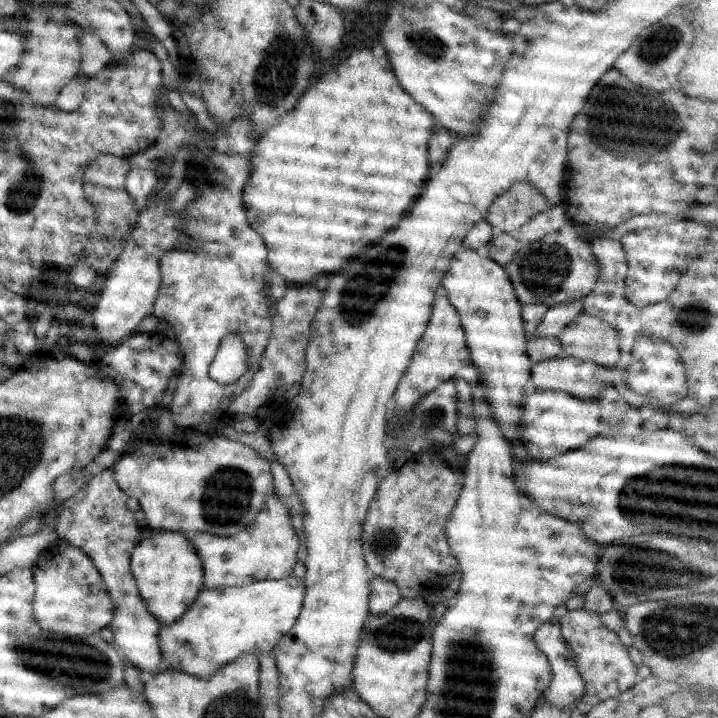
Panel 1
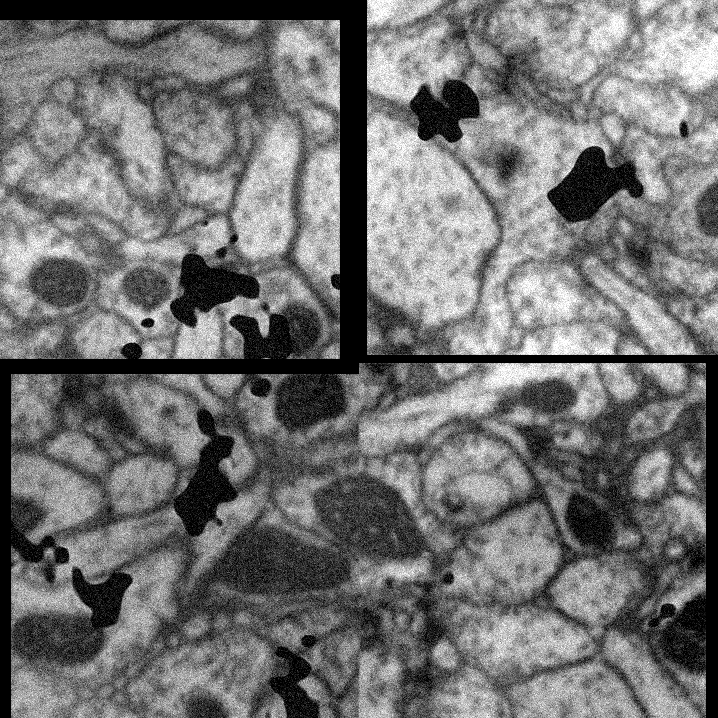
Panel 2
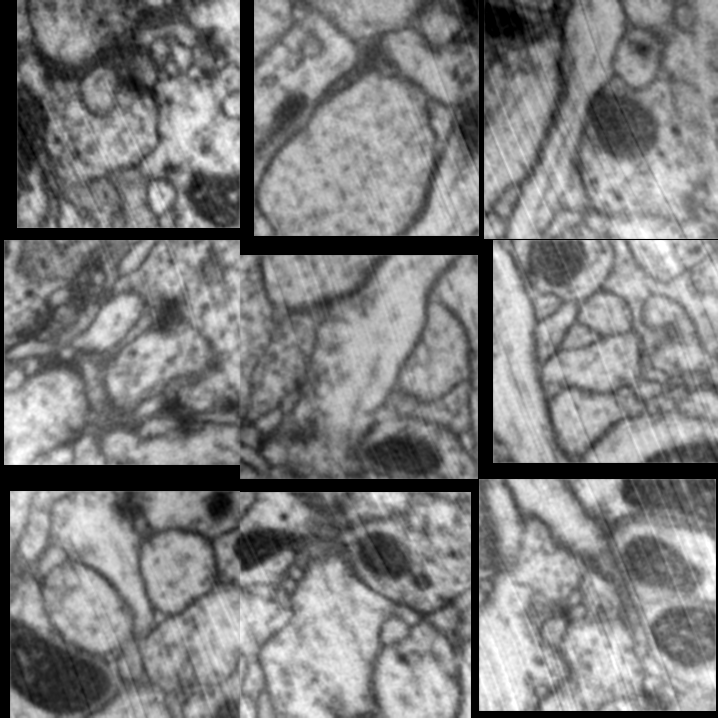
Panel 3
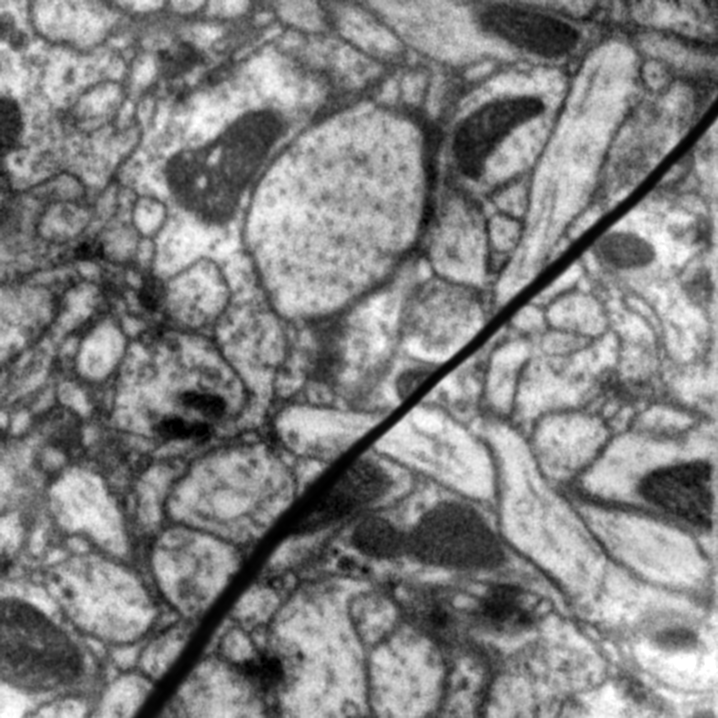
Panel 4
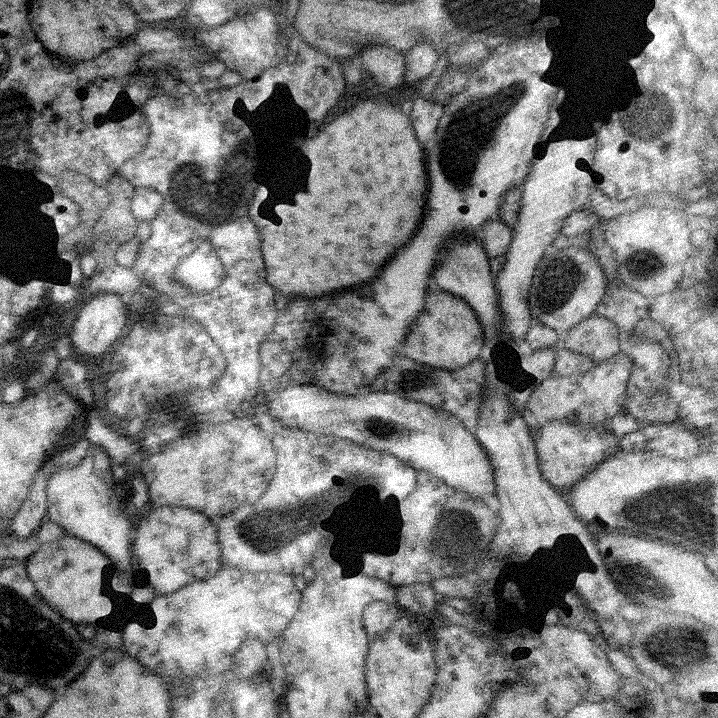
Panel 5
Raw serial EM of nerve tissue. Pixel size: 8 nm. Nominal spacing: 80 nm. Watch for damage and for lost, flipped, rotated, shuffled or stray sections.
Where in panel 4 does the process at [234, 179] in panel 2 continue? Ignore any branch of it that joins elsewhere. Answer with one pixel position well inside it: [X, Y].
[511, 200]

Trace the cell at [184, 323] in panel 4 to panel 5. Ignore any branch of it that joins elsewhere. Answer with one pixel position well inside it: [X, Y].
[200, 272]

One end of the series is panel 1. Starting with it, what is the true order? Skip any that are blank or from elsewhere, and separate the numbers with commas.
1, 3, 5, 4, 2

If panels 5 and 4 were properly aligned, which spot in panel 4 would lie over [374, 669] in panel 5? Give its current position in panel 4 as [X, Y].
[370, 668]

